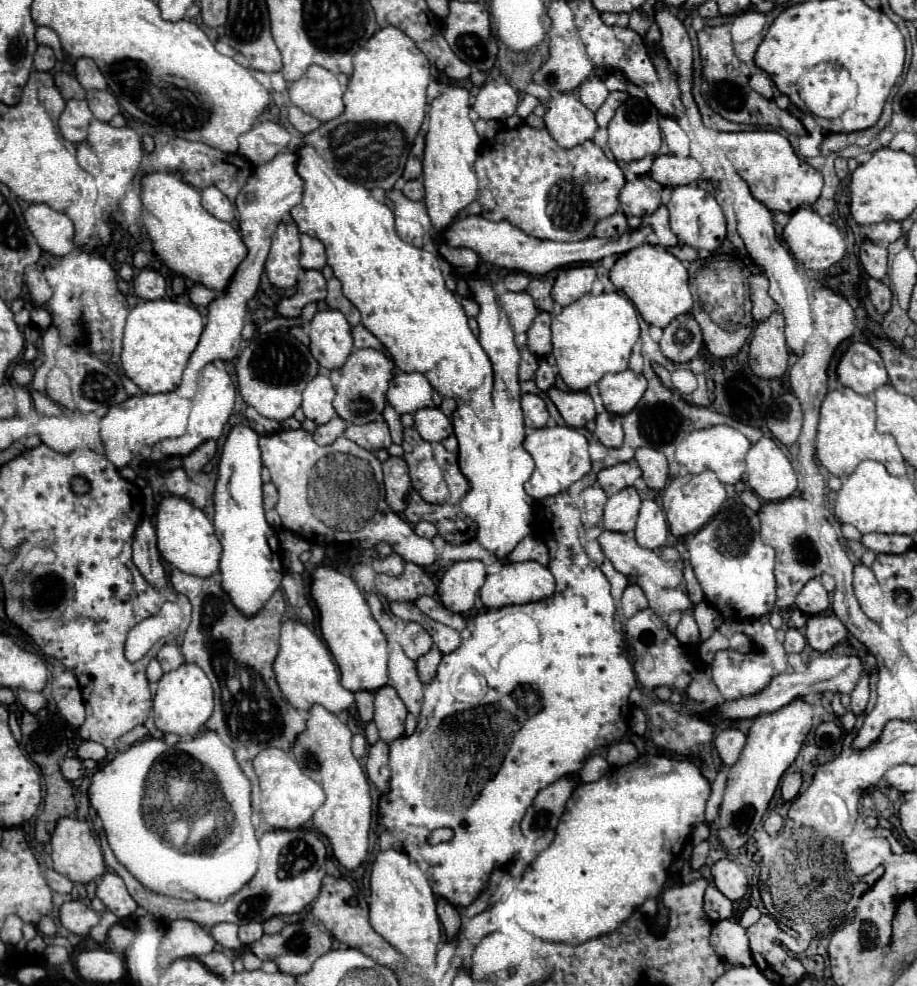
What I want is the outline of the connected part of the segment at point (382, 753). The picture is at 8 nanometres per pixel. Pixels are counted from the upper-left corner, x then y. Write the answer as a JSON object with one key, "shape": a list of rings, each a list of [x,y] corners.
{"shape":[[[378,739],[374,745],[370,745],[368,759],[366,759],[366,773],[380,793],[388,793],[390,769],[388,769],[388,743],[386,741]]]}

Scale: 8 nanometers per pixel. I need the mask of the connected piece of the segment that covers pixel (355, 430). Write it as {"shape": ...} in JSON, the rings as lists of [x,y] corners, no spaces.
{"shape":[[[382,419],[366,423],[366,425],[348,425],[344,431],[344,437],[352,439],[360,447],[368,451],[378,451],[378,449],[388,449],[392,445],[388,425]]]}

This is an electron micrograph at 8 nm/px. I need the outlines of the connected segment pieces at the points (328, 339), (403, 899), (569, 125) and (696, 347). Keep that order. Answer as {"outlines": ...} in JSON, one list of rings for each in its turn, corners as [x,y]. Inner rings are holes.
{"outlines":[[[[322,309],[310,323],[312,357],[326,369],[338,369],[352,353],[352,333],[342,311]]],[[[380,851],[372,865],[370,891],[370,923],[374,931],[414,965],[434,967],[436,945],[442,939],[442,931],[436,913],[436,895],[432,893],[426,873],[402,851]]],[[[560,93],[546,103],[546,129],[560,147],[576,147],[594,137],[594,113],[580,103],[576,93]]],[[[690,313],[676,317],[662,335],[660,351],[674,363],[688,363],[702,347],[702,331]]]]}

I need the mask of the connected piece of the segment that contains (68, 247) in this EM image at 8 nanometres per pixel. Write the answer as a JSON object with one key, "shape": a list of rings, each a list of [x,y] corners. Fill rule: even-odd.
{"shape":[[[34,203],[26,209],[24,219],[44,251],[68,255],[74,249],[74,225],[64,213],[44,203]]]}

